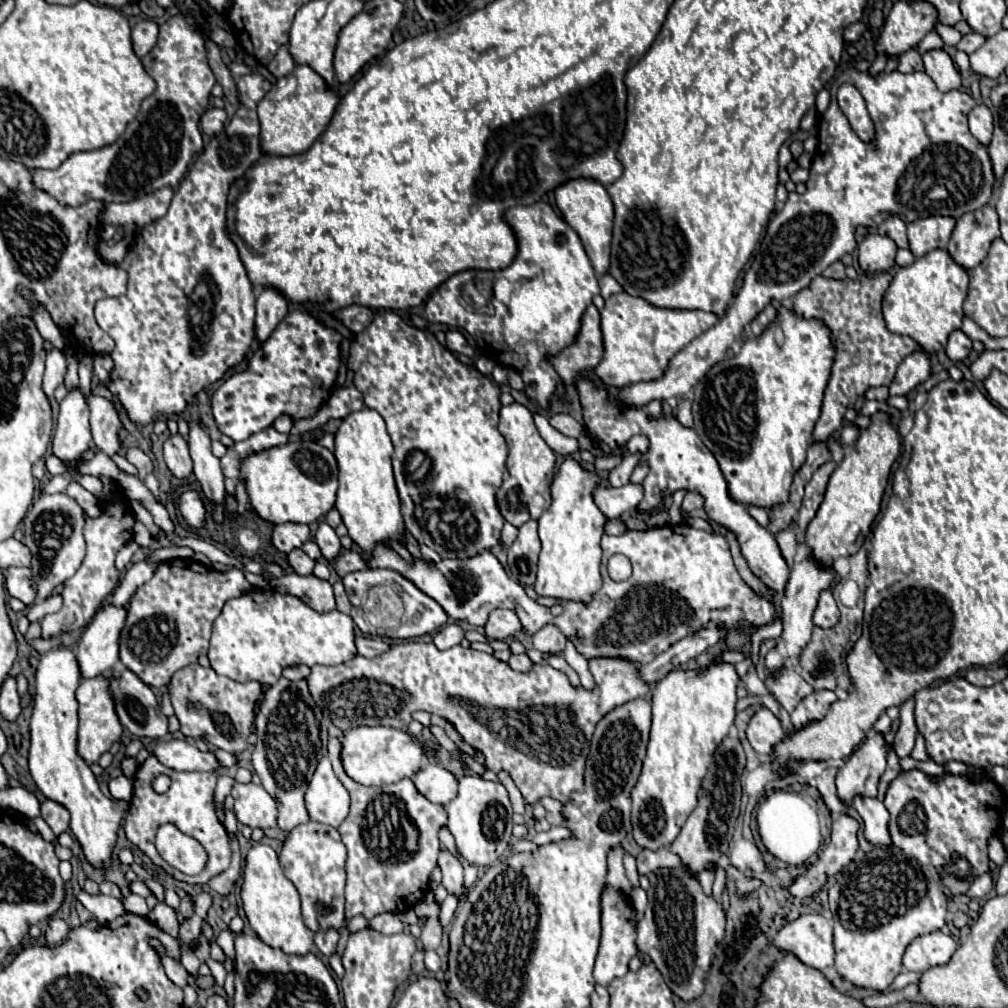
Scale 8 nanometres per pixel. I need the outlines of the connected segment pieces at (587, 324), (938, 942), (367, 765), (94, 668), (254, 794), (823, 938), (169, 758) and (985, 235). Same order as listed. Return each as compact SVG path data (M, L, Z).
M588 305L582 315L576 339L568 347L564 347L558 355L550 355L548 363L564 379L564 383L570 385L578 375L578 369L594 365L598 357L602 357L602 333L598 329L598 309L594 305Z
M934 931L930 935L916 937L904 953L904 967L908 971L928 971L930 967L946 965L956 951L956 941L950 935Z
M354 727L342 737L342 767L348 777L362 785L386 785L412 777L422 763L424 747L406 731L394 727Z
M106 605L90 621L76 649L76 659L84 679L110 671L118 663L118 637L124 619L124 607Z
M234 783L234 813L240 823L248 827L274 827L276 825L276 801L272 795L254 783Z
M806 913L786 923L774 943L786 953L794 953L808 967L822 971L834 965L832 923L818 913Z
M156 741L152 753L156 755L156 759L176 771L216 771L218 761L216 757L206 751L198 751L194 745L190 745L188 741Z
M984 205L982 209L964 213L958 219L946 251L960 267L972 269L982 263L996 237L1000 237L998 215L992 205Z

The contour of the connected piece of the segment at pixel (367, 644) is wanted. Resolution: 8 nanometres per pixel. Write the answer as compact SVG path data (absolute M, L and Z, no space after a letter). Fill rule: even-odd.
M356 635L356 649L358 649L358 655L362 655L362 657L376 657L378 653L386 651L388 645L384 641L380 641L380 639Z

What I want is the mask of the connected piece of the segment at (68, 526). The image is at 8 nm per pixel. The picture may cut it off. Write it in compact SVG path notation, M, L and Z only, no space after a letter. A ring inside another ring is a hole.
M66 493L42 495L28 509L24 517L24 545L32 553L30 571L32 571L32 581L36 585L36 599L48 599L56 589L56 585L72 577L82 565L86 555L82 525L84 525L82 509Z

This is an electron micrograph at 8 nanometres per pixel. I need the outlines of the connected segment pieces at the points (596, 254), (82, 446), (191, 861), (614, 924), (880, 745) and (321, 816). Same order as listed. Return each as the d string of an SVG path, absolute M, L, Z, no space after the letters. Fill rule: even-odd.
M570 179L554 189L556 205L562 211L566 223L580 235L582 245L598 273L608 271L610 261L610 239L612 239L612 219L614 219L614 205L610 195L606 193L606 187L596 179Z
M74 387L60 401L60 415L56 433L52 439L52 451L56 457L72 463L82 451L90 447L90 409L80 387Z
M164 823L158 827L156 849L162 859L166 859L166 863L186 875L198 875L208 863L206 849L194 837L182 833L172 823Z
M610 887L604 889L602 895L602 941L594 967L594 981L598 985L608 985L616 977L624 977L628 973L628 961L638 953L636 949L636 931L634 931L634 909L626 901L626 897Z
M872 731L866 737L866 743L862 743L848 757L848 761L840 767L836 775L838 795L844 803L850 803L854 793L866 793L868 797L876 795L878 779L886 769L886 755L888 745L884 741L884 735Z
M324 757L312 781L306 789L306 809L312 821L326 823L326 825L340 825L348 817L350 795L338 777L332 771L330 761Z

